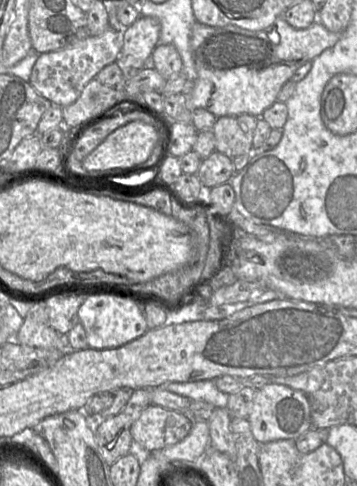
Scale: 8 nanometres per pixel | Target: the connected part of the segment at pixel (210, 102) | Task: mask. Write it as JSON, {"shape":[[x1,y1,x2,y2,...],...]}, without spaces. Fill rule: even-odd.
{"shape":[[283,15,275,21,273,27,280,35,280,42,276,45,269,41,267,30,250,31,233,25,211,27,196,21,192,28,190,44,197,79,193,92,185,96,187,108,190,111,203,108,217,118,240,114,261,117,263,112,277,101,281,88,295,71,306,62,313,61,324,50,334,46,341,36,329,31,318,21,306,29,295,29,288,24]]}

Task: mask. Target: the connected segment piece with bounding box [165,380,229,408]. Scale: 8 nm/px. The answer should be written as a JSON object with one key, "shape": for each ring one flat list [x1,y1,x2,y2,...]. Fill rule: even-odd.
{"shape":[[213,380,191,382,169,382,165,389,174,394,189,398,191,401,204,401,216,408,225,408,229,394,221,392]]}

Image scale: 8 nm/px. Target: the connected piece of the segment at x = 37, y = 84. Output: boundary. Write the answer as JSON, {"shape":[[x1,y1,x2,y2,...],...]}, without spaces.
{"shape":[[108,28,99,36,85,33,65,47,39,54,31,71,29,83,53,105,66,107,74,103,89,81,107,65,115,62,122,49,122,33]]}

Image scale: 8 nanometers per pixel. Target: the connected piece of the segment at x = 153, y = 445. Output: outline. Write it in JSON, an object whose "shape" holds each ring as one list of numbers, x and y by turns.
{"shape":[[149,405,130,428,134,449,151,452,176,444,189,434,192,425,181,412]]}

